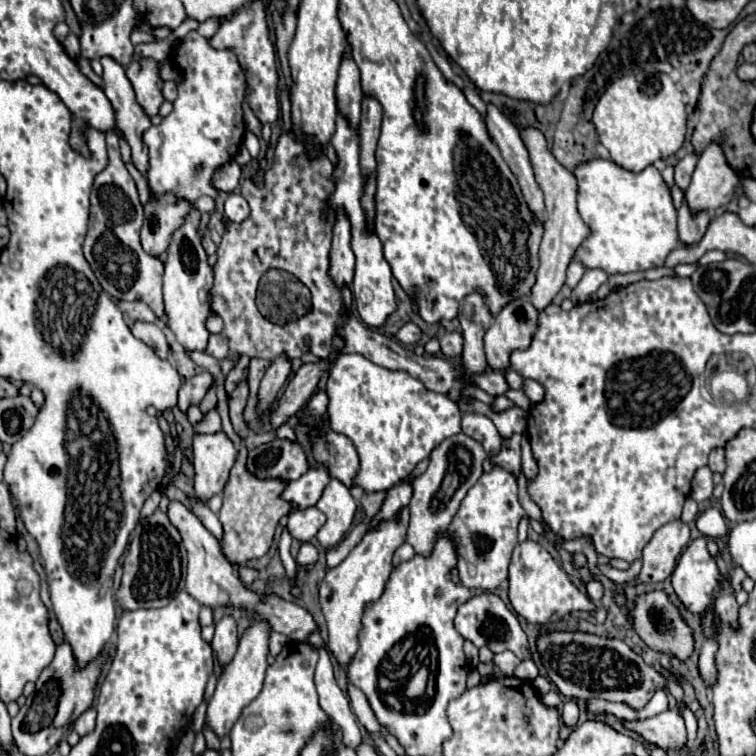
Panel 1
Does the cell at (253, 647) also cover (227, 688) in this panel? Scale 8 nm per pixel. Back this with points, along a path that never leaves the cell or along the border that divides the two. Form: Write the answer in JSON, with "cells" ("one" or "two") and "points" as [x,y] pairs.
{"cells":"one","points":[[252,658]]}

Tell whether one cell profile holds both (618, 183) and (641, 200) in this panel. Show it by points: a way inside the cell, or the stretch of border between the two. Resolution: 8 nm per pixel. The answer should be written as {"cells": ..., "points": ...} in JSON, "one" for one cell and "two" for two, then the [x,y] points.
{"cells":"one","points":[[629,194]]}

